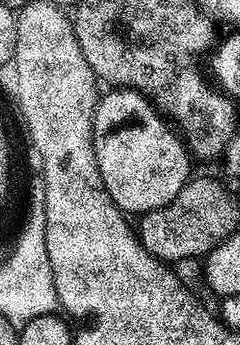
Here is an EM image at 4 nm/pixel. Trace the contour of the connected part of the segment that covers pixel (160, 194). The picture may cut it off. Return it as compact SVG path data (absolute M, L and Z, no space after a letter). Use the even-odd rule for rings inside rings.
M112 89L99 96L92 113L94 153L106 193L125 213L143 213L170 205L193 178L193 156L181 132L145 95Z

